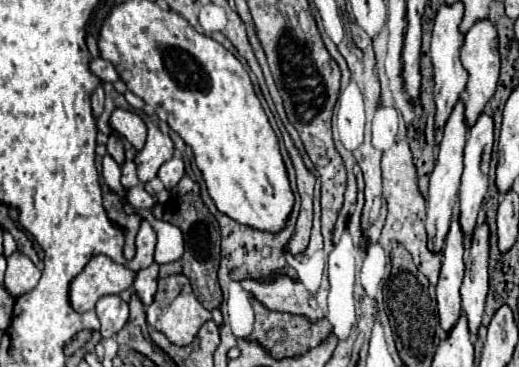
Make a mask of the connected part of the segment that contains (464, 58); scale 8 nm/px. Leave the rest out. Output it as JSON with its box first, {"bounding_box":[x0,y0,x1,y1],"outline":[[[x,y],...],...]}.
{"bounding_box":[461,19,499,125],"outline":[[[479,19],[463,39],[461,47],[461,63],[469,73],[469,81],[463,93],[463,103],[465,103],[465,119],[469,125],[475,123],[487,101],[495,93],[495,85],[499,79],[499,51],[497,51],[497,27],[491,23],[491,19]]]}

